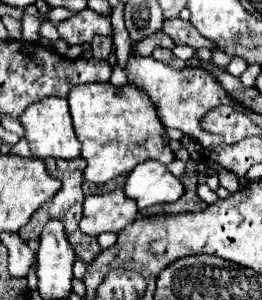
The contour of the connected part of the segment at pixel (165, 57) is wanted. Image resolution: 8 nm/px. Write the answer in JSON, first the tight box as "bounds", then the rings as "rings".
{"bounds":[153,47,185,69],"rings":[[[159,47],[159,49],[155,49],[153,57],[155,57],[157,61],[161,61],[161,63],[167,63],[167,65],[175,67],[175,69],[183,69],[183,67],[185,67],[185,61],[177,59],[171,49],[161,49],[161,47]]]}

